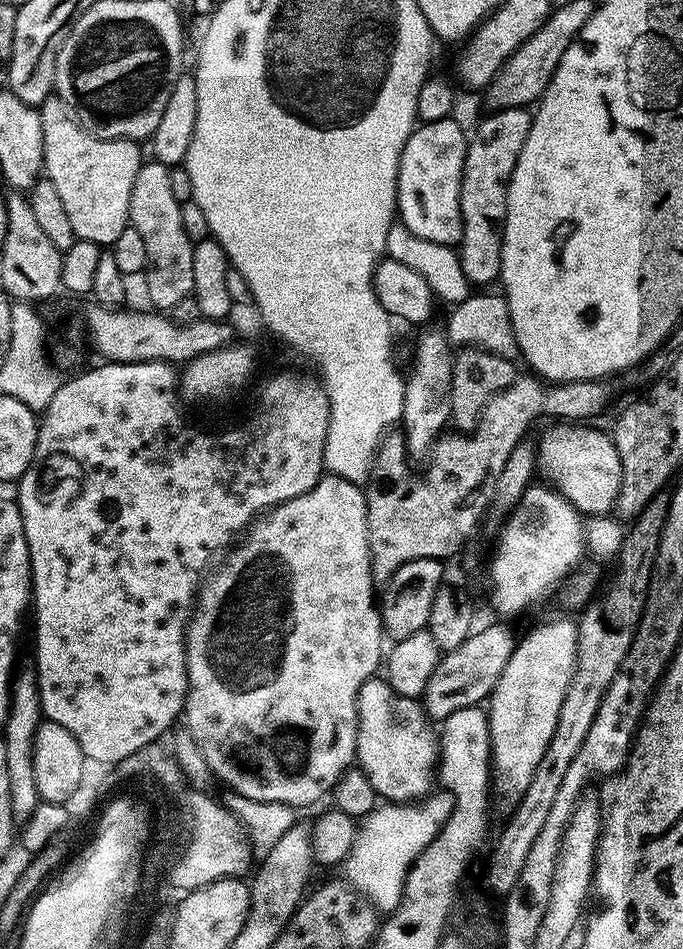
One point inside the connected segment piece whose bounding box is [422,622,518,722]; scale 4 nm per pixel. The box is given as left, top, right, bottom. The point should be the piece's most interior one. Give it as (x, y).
(465, 677)

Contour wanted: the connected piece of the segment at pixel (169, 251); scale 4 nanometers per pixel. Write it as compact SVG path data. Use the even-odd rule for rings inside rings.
M156 162L145 163L136 176L136 185L132 191L132 201L128 211L130 224L137 228L146 244L146 277L148 276L148 300L153 309L171 310L178 302L192 296L194 286L194 242L182 226L182 210L174 206L171 186L163 179L152 179L162 172Z

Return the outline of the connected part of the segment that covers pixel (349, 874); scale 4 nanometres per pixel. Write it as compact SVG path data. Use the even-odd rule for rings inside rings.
M443 790L433 791L419 802L384 802L363 817L356 841L344 860L343 879L368 899L377 913L391 914L404 897L408 871L420 852L440 833L454 810L454 798Z

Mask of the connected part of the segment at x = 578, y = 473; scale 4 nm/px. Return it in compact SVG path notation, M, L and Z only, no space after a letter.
M556 422L535 445L535 467L560 491L560 500L570 502L581 517L606 516L615 509L622 487L620 451L607 431L588 428L584 422Z

